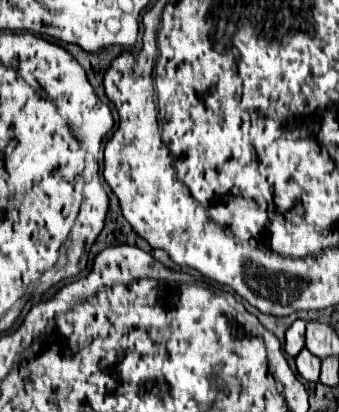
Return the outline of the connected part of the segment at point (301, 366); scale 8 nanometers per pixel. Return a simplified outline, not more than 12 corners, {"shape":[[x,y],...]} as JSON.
{"shape":[[307,348],[297,354],[299,374],[319,382],[321,360]]}

